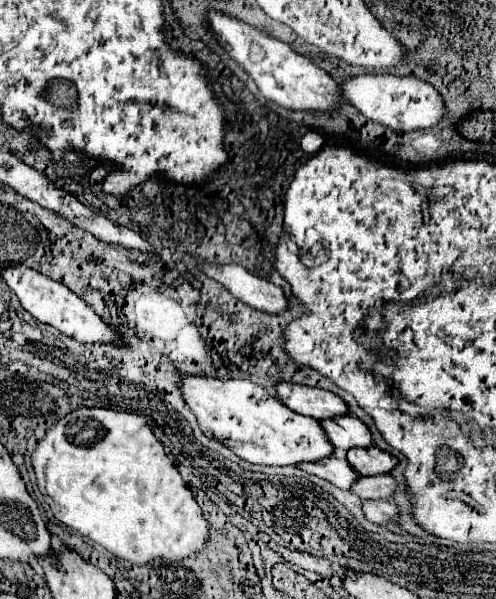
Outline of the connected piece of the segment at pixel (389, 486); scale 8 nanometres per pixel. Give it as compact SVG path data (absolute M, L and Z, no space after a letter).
M375 475L375 477L361 477L351 491L357 493L363 501L373 499L393 499L393 493L397 489L397 481L391 475Z

